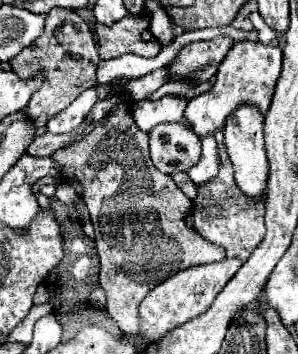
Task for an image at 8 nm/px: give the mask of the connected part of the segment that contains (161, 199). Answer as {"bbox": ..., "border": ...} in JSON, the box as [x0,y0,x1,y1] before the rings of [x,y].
{"bbox":[51,106,225,334],"border":[[[129,106],[113,108],[103,126],[95,126],[83,140],[53,152],[51,158],[61,168],[61,178],[75,188],[89,208],[95,228],[95,246],[101,260],[99,284],[107,292],[107,312],[125,334],[141,332],[139,304],[157,284],[185,268],[225,258],[225,250],[221,246],[205,240],[201,234],[197,234],[197,230],[187,226],[185,216],[193,210],[193,202],[181,194],[169,174],[153,168],[149,158],[149,136],[135,126]]]}

